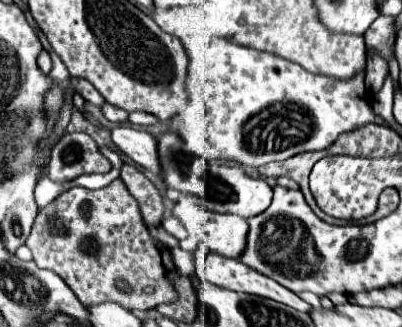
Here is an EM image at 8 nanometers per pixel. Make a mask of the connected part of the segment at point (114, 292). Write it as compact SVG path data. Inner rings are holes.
M114 179L98 191L72 187L58 195L36 215L26 247L32 251L34 263L58 273L86 307L112 301L134 311L154 309L160 303L174 303L178 299L178 291L166 277L158 241L150 235L138 203L122 179ZM86 201L92 205L90 215L80 211L80 205ZM116 281L128 283L128 289L118 289ZM146 285L154 287L154 291L144 293Z

